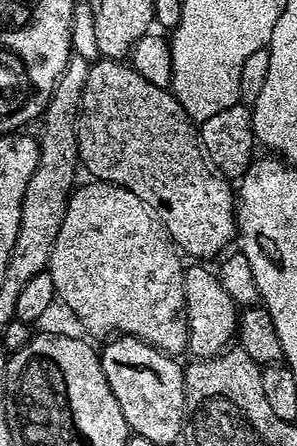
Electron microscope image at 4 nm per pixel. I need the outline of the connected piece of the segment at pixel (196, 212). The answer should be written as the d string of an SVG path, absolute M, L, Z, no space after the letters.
M102 58L95 61L90 66L90 71L84 84L82 93L82 106L78 109L78 156L81 165L86 165L86 170L90 173L91 179L100 182L111 182L117 186L128 188L128 192L136 192L140 200L149 208L150 213L161 222L162 227L166 229L166 235L170 237L171 242L183 255L191 254L191 259L206 260L202 258L217 259L219 255L227 249L226 245L236 238L236 194L232 189L231 183L223 178L221 174L215 172L210 163L207 162L205 153L200 145L200 134L196 129L195 123L186 115L184 108L174 99L173 93L169 89L162 89L156 84L149 83L140 76L134 67L122 60L112 58Z

